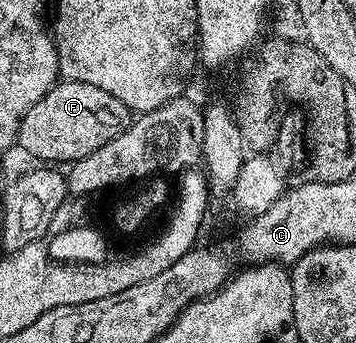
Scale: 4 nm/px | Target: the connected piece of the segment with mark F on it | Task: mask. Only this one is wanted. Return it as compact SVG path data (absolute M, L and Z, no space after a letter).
M60 79L43 95L41 102L34 104L23 115L17 144L29 155L36 156L39 159L36 161L67 166L85 158L85 154L93 154L93 150L105 146L105 142L117 138L117 134L124 132L132 119L131 109L125 106L125 102L113 98L113 94L97 86L89 86L89 82Z

